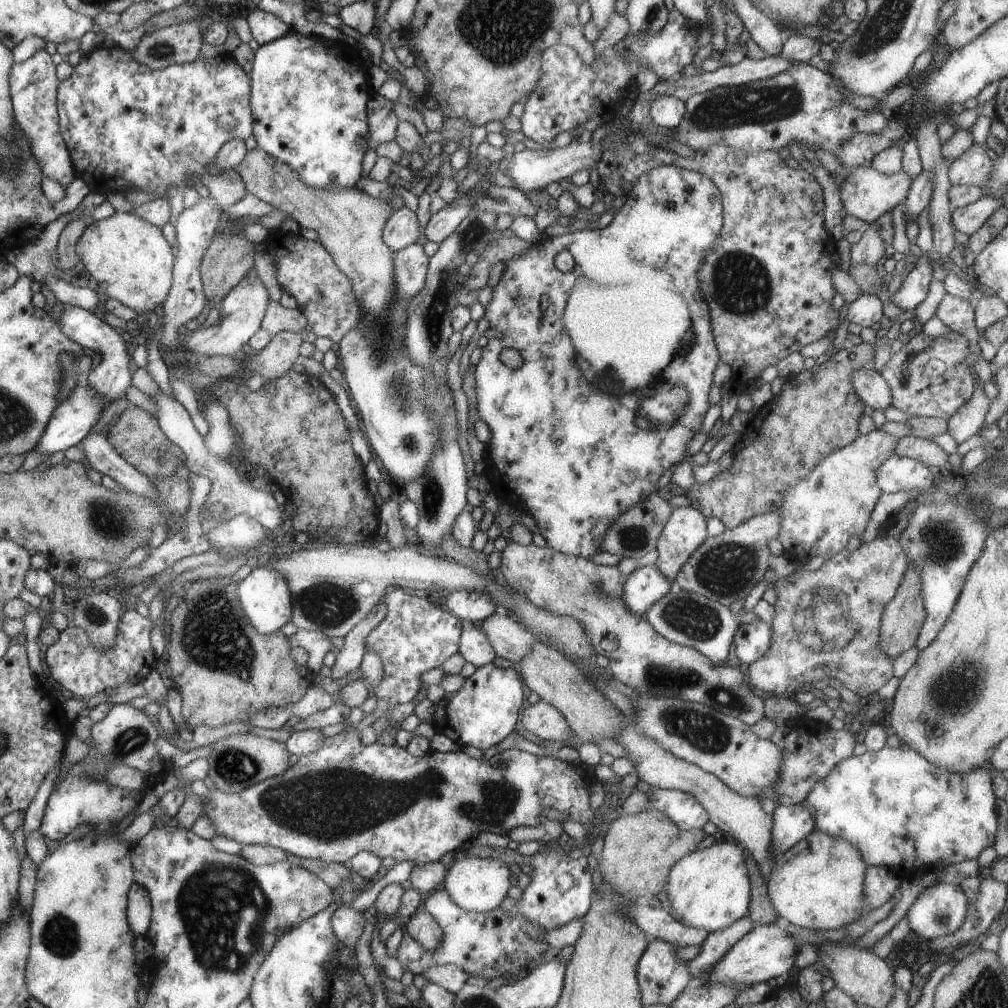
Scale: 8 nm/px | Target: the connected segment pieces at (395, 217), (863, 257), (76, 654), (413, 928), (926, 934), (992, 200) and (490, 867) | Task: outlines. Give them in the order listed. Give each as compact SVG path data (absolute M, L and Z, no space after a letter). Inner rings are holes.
M406 206L395 210L385 222L382 238L393 253L416 243L420 238L420 223L416 211Z
M872 221L863 229L859 242L852 244L850 258L852 263L876 265L885 256L884 239L879 235L879 226Z
M125 607L120 623L117 626L115 646L111 649L100 649L88 636L87 630L69 624L60 633L60 639L54 645L43 648L42 660L46 662L50 676L62 688L72 692L76 699L88 699L106 688L114 688L123 682L142 682L157 664L156 654L150 646L152 622L136 610Z
M418 909L406 924L407 933L428 950L436 950L442 940L442 929L426 910Z
M936 883L926 887L909 906L906 917L910 928L918 937L933 941L938 937L954 934L966 920L969 898L958 885Z
M982 195L976 202L951 211L951 223L955 230L971 235L976 232L994 212L1004 204L1004 198L994 195Z
M466 856L458 858L448 867L441 888L464 910L480 913L491 911L500 906L507 897L508 889L511 887L510 873L508 865L501 860Z

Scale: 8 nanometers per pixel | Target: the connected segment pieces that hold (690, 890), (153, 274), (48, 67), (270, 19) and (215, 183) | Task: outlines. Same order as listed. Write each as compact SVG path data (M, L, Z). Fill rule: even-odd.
M719 836L718 840L708 848L696 849L681 858L669 872L665 893L670 899L673 909L686 925L701 928L703 934L726 928L739 918L746 917L750 908L750 879L748 879L747 854L737 841L729 837Z
M116 211L112 216L89 224L78 239L75 251L96 283L98 295L116 298L124 306L140 314L154 317L154 310L167 300L174 284L175 253L162 234L162 228L138 218L130 212Z
M46 49L39 50L22 62L15 62L10 74L11 102L17 126L27 136L31 153L40 162L44 178L52 178L61 187L66 187L75 179L75 165L71 158L62 128L59 126L58 90L61 80L58 67L54 65Z
M258 6L248 14L247 21L254 40L260 45L283 37L290 30L284 19Z
M235 170L208 176L205 188L222 210L240 202L248 194L242 177Z

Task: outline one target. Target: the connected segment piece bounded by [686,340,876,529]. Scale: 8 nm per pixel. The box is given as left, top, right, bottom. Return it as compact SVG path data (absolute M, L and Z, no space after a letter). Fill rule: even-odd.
M860 341L849 349L839 350L829 360L803 370L800 374L788 376L781 383L781 393L773 396L768 405L754 414L747 429L731 449L732 466L700 484L697 482L688 489L690 506L699 510L705 517L716 516L726 529L734 528L749 521L756 515L763 515L781 508L786 491L808 473L829 454L852 444L859 436L858 423L863 416L863 400L855 393L852 375L854 371L870 366L876 346Z

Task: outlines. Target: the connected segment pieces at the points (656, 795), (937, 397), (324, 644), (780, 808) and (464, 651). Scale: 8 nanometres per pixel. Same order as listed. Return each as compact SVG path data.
M654 789L649 796L650 811L666 813L680 828L702 829L709 814L700 801L680 789Z
M954 331L942 338L933 339L923 332L913 336L911 340L903 344L902 349L892 354L886 368L881 371L881 375L891 388L892 406L902 412L908 412L914 417L938 417L947 420L973 395L976 386L976 375L971 366L966 366L963 362L971 352L968 348L968 339L960 333Z
M298 629L297 632L290 637L292 648L302 647L308 651L310 655L307 666L311 669L314 676L319 674L322 668L322 660L330 650L333 644L329 638L320 631L309 631L306 629Z
M804 802L776 805L773 812L773 857L786 852L815 829L815 814Z
M467 622L463 625L459 638L459 653L466 662L477 667L486 666L496 659L495 650L478 623Z

